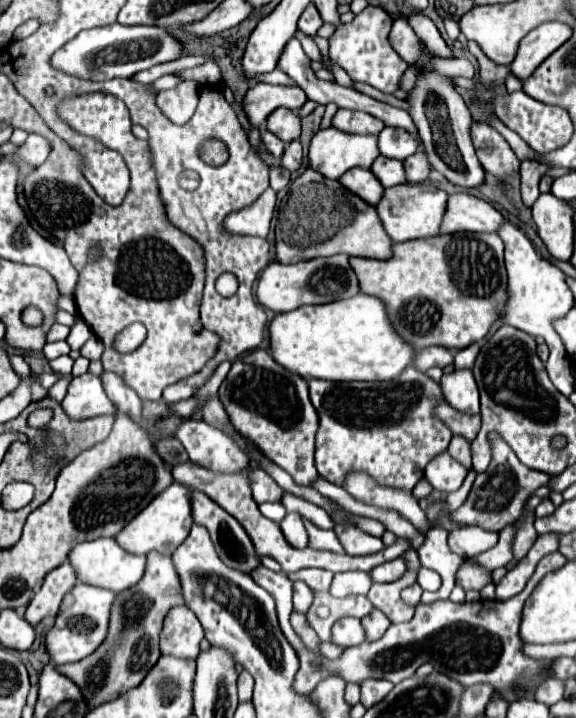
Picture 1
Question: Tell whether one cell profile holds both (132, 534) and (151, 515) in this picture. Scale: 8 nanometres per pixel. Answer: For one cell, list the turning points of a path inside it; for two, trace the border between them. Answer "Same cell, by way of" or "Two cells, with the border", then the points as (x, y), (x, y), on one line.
Same cell, by way of (146, 529)

